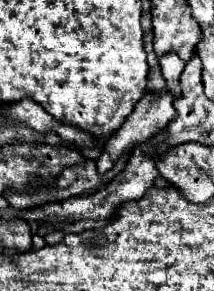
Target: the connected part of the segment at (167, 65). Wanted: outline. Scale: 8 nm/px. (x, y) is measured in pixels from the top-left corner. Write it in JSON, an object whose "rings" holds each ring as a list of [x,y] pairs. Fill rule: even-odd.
{"rings":[[[174,53],[164,55],[164,57],[160,59],[160,67],[162,67],[162,75],[164,75],[164,79],[166,79],[166,87],[168,87],[168,91],[170,91],[174,97],[180,97],[180,95],[182,95],[180,89],[178,89],[178,77],[180,77],[184,65],[186,65],[186,63],[184,63],[180,57],[176,57]]]}

